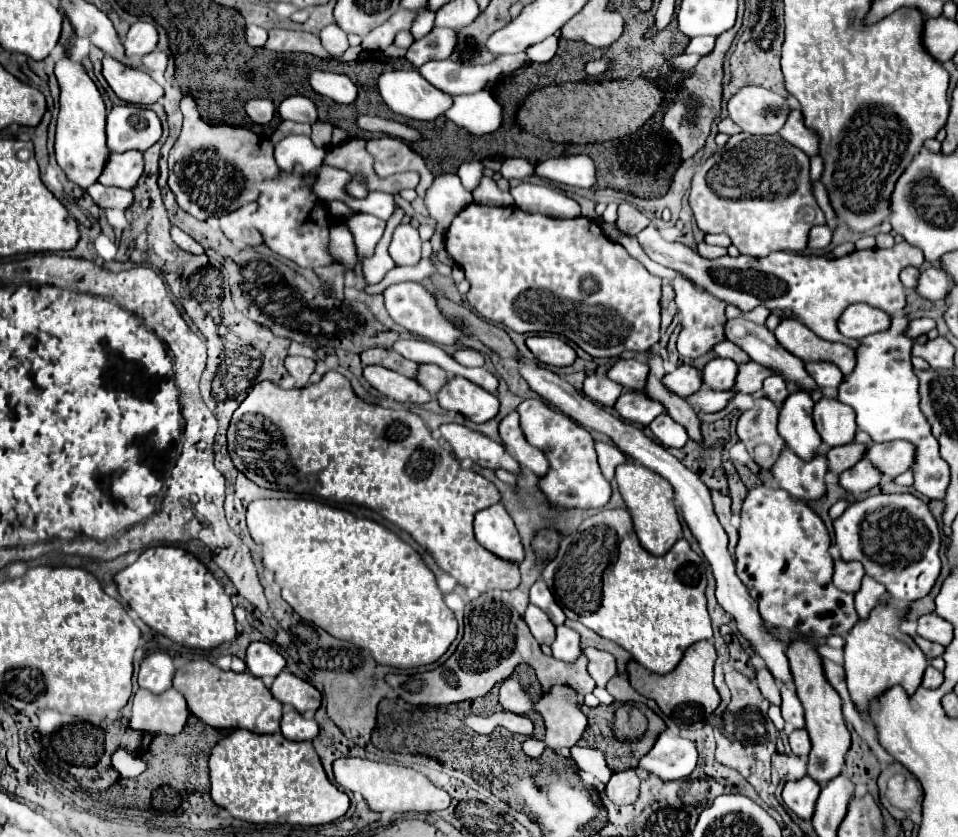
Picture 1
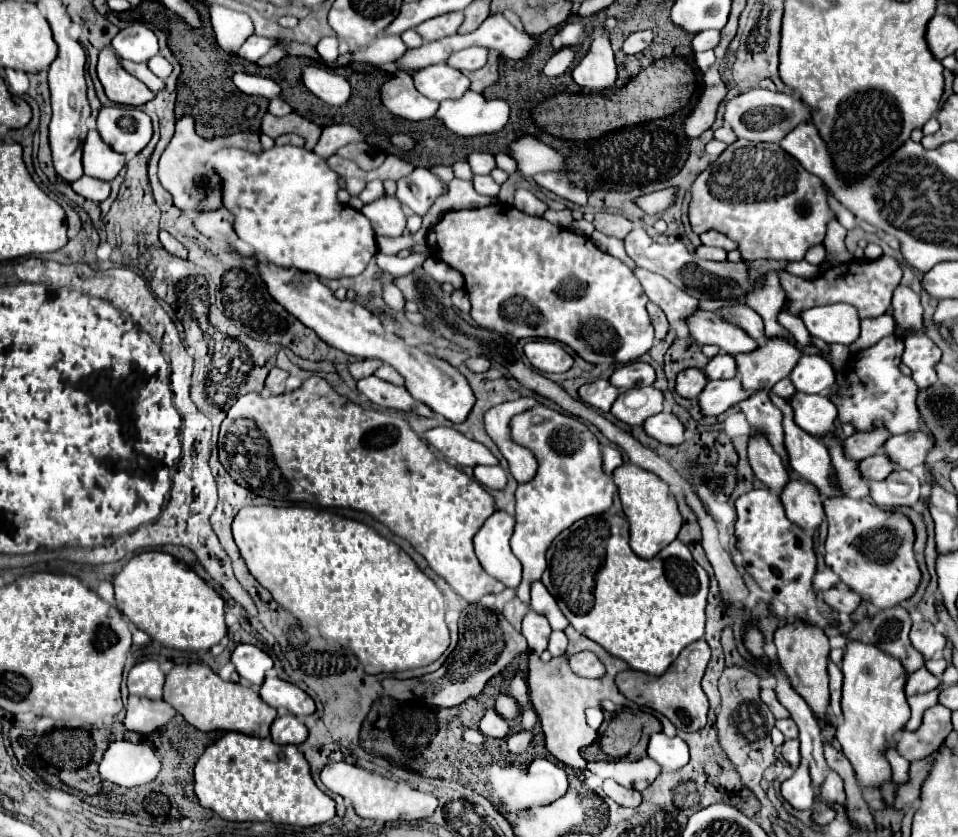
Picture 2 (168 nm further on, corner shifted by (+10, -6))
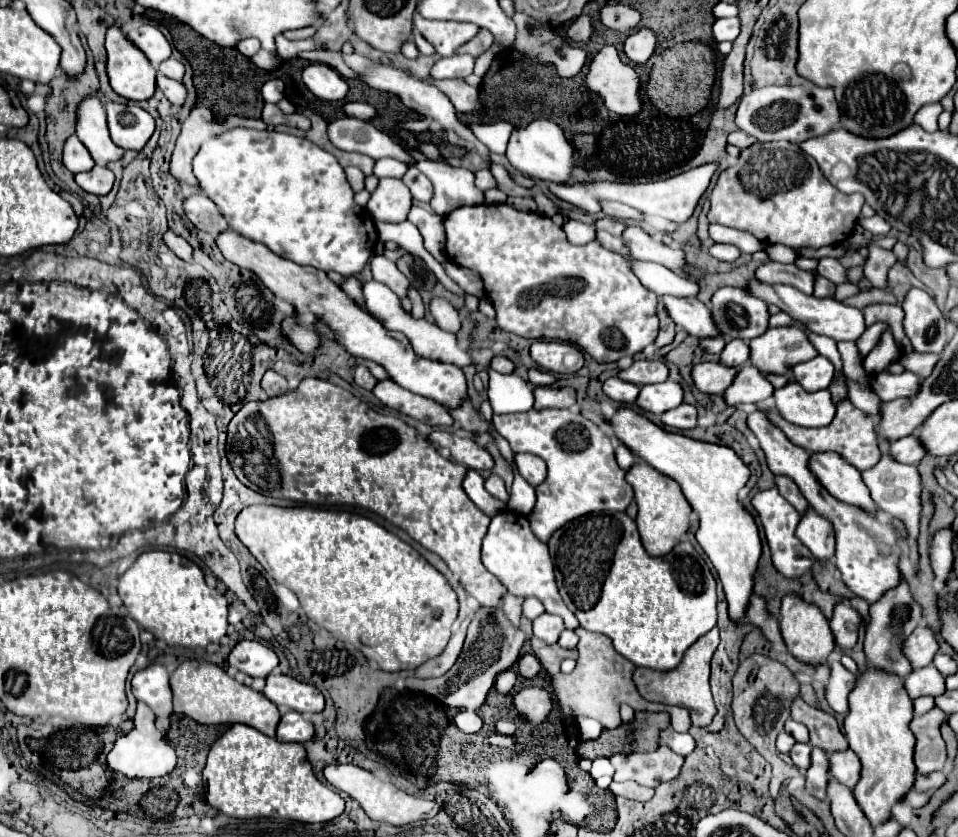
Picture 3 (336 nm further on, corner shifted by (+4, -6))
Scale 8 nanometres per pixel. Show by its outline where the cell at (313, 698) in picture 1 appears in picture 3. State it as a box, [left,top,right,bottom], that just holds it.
[264,674,324,712]

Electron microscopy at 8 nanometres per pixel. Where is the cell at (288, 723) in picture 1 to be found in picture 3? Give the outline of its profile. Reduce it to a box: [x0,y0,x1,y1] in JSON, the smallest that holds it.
[276,712,314,742]

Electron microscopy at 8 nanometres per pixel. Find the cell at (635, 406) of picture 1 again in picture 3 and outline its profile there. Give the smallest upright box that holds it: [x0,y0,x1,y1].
[638,380,684,414]

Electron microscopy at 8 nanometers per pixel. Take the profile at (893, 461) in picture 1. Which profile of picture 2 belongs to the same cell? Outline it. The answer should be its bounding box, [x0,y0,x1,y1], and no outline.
[884,432,932,470]

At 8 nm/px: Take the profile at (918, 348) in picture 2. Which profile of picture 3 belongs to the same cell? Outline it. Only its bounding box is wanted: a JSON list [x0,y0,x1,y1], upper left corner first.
[874,372,920,402]

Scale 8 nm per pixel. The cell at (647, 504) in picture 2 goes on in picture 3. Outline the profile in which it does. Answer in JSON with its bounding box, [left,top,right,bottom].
[626,462,692,556]

